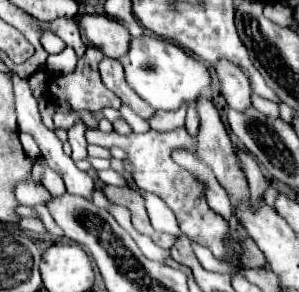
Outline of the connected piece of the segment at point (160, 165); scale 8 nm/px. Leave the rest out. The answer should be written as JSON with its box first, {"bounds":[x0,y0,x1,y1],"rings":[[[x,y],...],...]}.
{"bounds":[86,127,230,261],"rings":[[[86,127],[86,141],[90,145],[100,145],[100,147],[120,147],[126,151],[126,159],[134,165],[134,183],[140,191],[148,191],[148,193],[154,193],[158,195],[176,215],[178,219],[178,225],[180,229],[192,237],[194,241],[206,245],[220,261],[224,261],[224,255],[226,255],[226,247],[222,245],[222,239],[224,235],[230,231],[230,227],[226,225],[226,221],[216,215],[206,199],[204,199],[204,189],[202,185],[182,167],[178,167],[170,153],[172,149],[178,149],[178,147],[186,147],[186,149],[196,149],[196,141],[184,131],[184,129],[176,129],[172,133],[158,133],[158,131],[148,131],[144,135],[138,135],[138,133],[132,133],[128,137],[122,137],[118,133],[102,133],[100,129],[90,129]]]}

